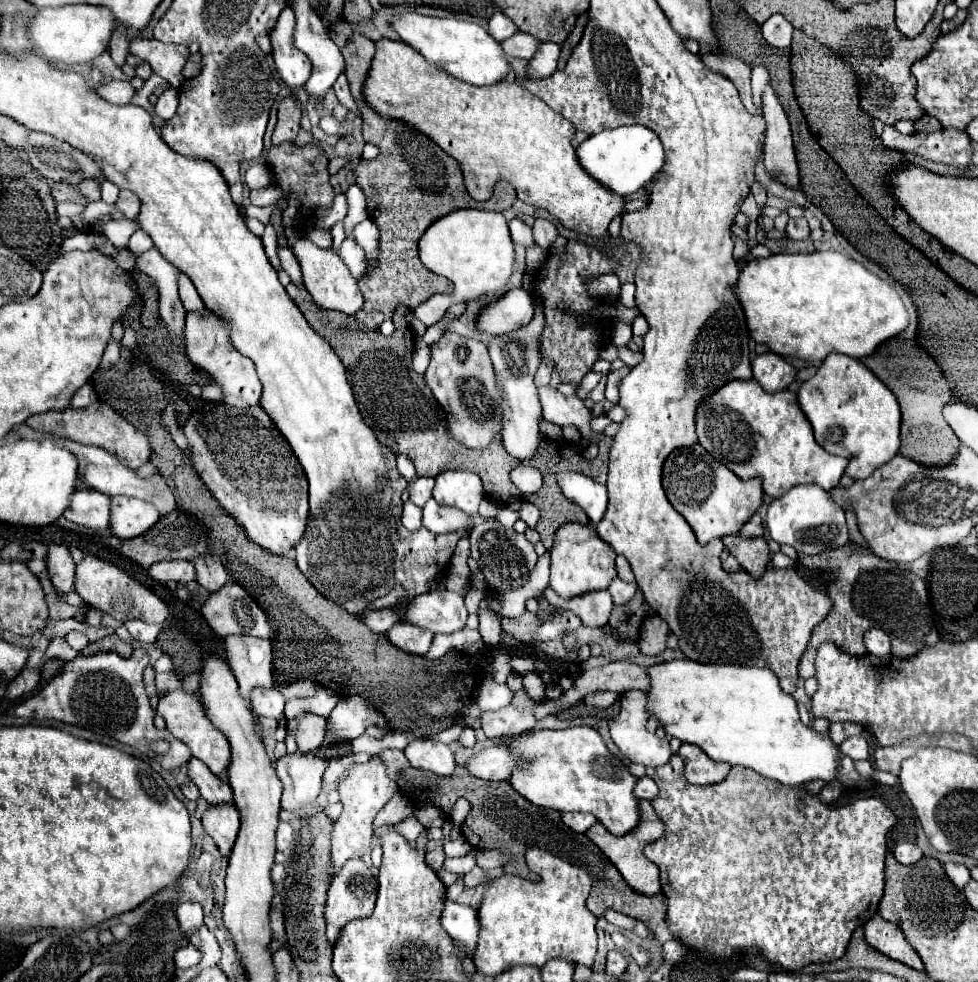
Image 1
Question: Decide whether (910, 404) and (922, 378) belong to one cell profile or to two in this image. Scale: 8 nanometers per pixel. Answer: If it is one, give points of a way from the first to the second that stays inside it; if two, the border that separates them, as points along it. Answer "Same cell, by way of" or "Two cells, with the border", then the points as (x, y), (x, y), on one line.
Same cell, by way of (905, 389)

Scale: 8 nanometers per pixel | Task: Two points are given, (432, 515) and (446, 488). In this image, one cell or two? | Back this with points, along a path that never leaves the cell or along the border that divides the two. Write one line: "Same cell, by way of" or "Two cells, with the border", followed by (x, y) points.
Two cells, with the border (432, 498), (435, 499), (435, 501), (437, 501), (439, 505), (460, 509), (461, 511), (468, 513), (471, 517)

